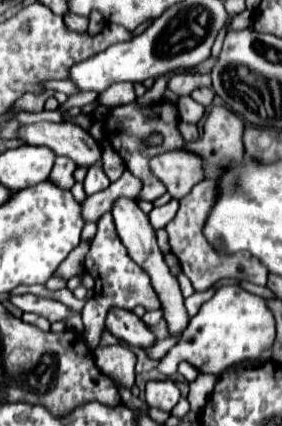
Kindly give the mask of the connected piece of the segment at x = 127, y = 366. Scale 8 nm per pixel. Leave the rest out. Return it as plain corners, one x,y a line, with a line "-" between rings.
121,345
97,347
93,351
97,367
123,387
133,387
135,383
135,355

